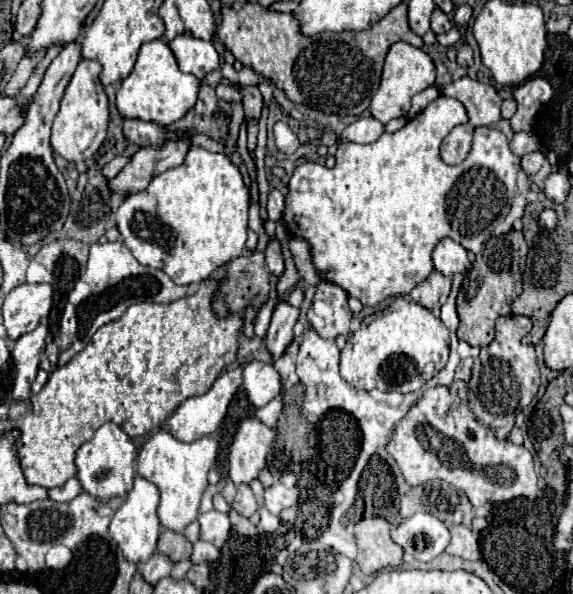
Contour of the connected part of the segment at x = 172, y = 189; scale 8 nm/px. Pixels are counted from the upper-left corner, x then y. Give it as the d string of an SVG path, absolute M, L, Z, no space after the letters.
M192 146L182 166L158 174L146 190L126 196L116 212L116 226L124 244L140 264L160 268L180 286L202 282L222 264L242 256L248 232L248 190L238 168L228 160L228 156Z

